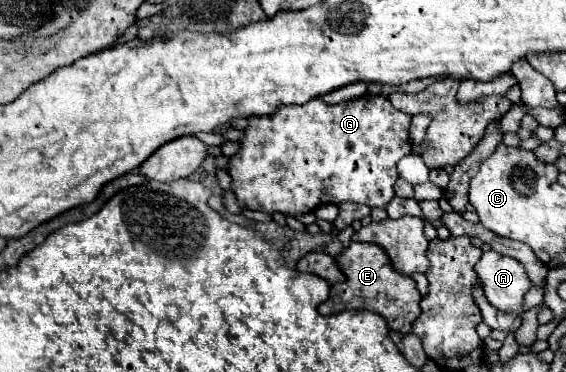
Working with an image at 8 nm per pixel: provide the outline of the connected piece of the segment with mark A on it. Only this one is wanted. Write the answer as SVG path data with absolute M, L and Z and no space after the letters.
M489 250L475 264L475 272L479 274L487 300L497 310L523 312L523 296L531 288L531 280L519 260Z

